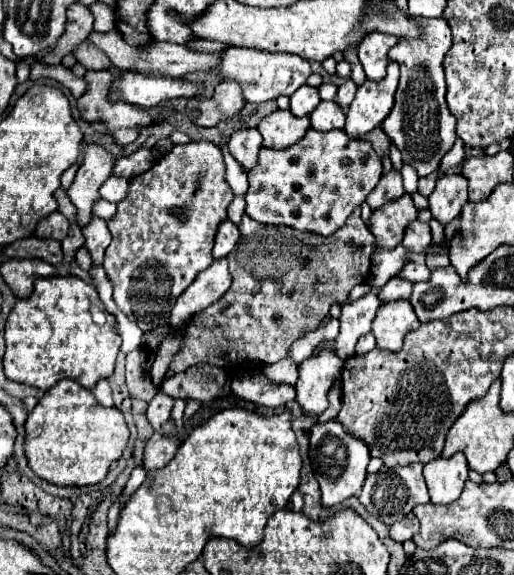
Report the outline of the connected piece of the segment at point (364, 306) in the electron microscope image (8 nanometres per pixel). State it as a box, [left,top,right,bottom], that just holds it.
[334,292,380,360]

